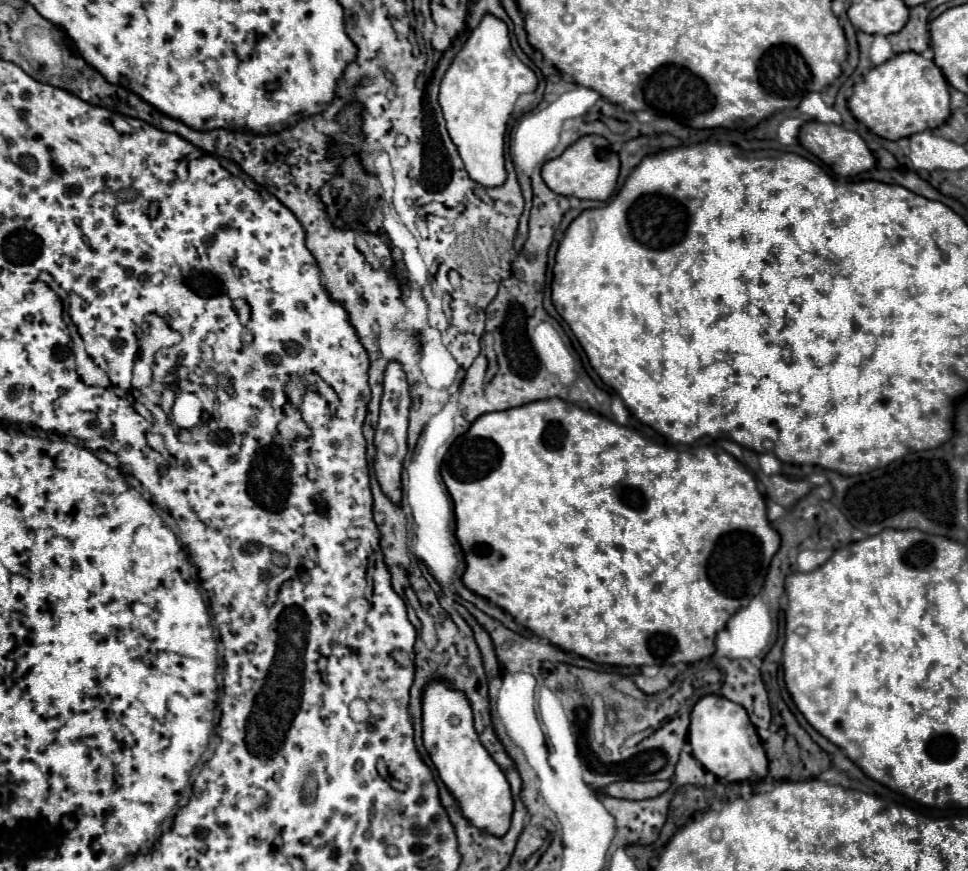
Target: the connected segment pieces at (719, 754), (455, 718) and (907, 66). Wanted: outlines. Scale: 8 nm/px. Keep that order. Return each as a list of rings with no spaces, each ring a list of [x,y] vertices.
[[[707,695],[697,701],[691,711],[689,743],[693,747],[693,757],[715,777],[725,779],[729,783],[755,783],[761,781],[769,771],[769,761],[763,743],[757,735],[757,729],[751,725],[747,711],[725,697]]]
[[[443,681],[429,683],[423,693],[423,745],[439,773],[439,779],[445,783],[455,801],[459,801],[463,817],[467,817],[471,825],[479,825],[479,829],[487,829],[487,833],[503,837],[511,825],[513,813],[509,783],[499,765],[479,743],[467,697]]]
[[[899,53],[883,65],[873,67],[853,87],[849,109],[875,135],[897,141],[943,125],[951,115],[951,97],[947,81],[933,61],[923,59],[919,53]]]

